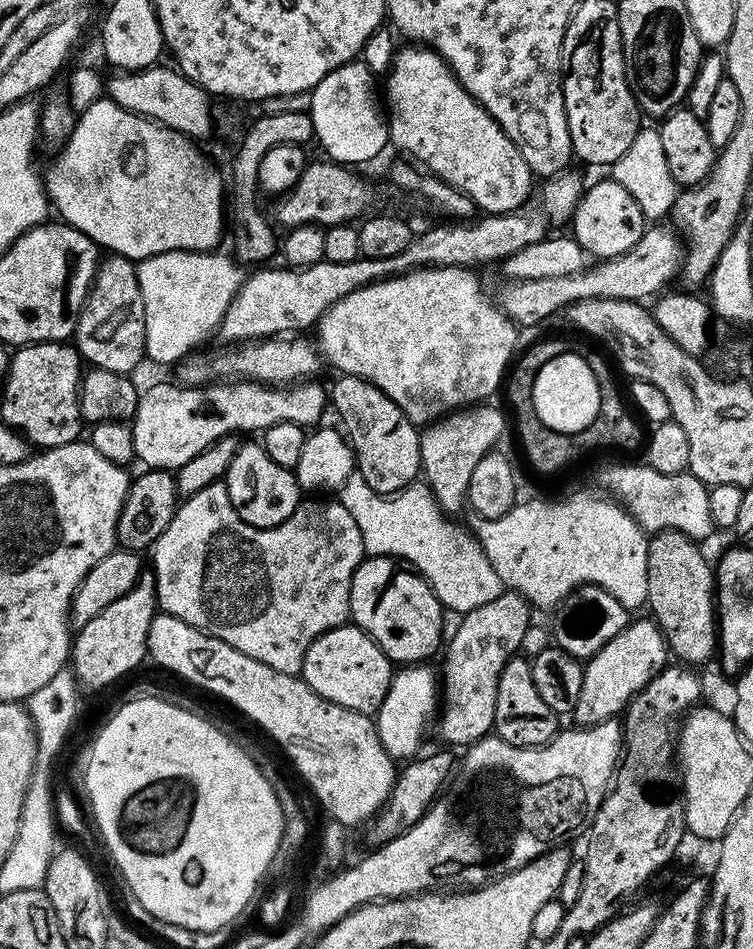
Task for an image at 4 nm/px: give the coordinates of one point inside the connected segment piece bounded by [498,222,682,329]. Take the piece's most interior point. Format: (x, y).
(656, 259)

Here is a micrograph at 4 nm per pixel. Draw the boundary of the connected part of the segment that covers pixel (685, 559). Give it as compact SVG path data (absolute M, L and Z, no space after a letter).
M667 531L655 533L648 542L648 598L646 608L651 619L655 620L660 627L660 633L668 643L669 653L676 656L677 661L688 666L704 664L708 659L715 657L718 652L718 629L716 627L716 602L714 593L716 581L714 579L714 568L704 557L701 545L691 540L681 532Z

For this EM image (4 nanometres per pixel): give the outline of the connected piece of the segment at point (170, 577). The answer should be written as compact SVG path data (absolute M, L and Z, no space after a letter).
M217 482L198 490L198 494L187 497L177 507L174 518L170 518L170 526L162 530L162 534L150 549L152 555L152 568L156 578L156 602L159 611L166 616L182 618L190 626L198 630L208 632L215 640L221 640L230 645L234 650L242 650L250 658L278 670L282 674L290 674L299 677L304 670L304 659L306 650L312 643L320 637L323 632L329 632L335 628L345 627L350 620L350 582L354 578L354 570L358 570L360 561L365 559L366 553L364 543L362 542L362 530L358 530L354 517L351 516L350 510L342 506L339 499L336 498L304 498L301 499L300 505L282 522L273 528L255 528L245 522L234 510L230 502L228 487L223 482Z

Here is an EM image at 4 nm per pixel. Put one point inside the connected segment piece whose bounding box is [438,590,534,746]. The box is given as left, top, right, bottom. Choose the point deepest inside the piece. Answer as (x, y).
(488, 636)

